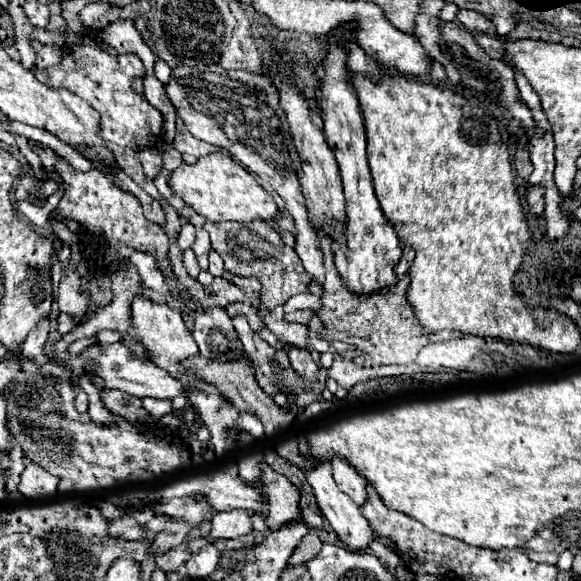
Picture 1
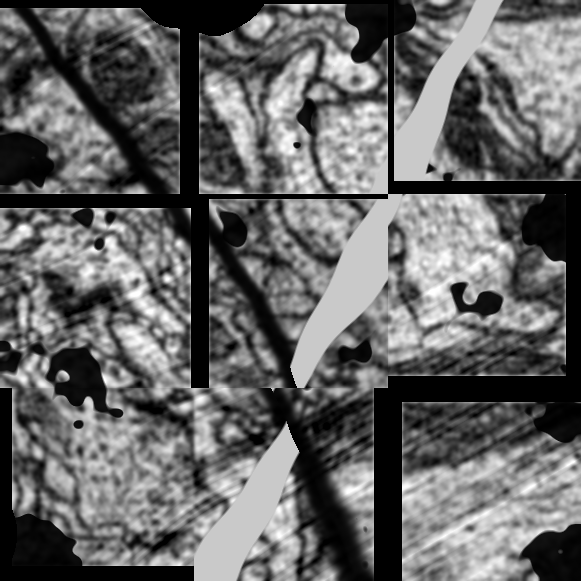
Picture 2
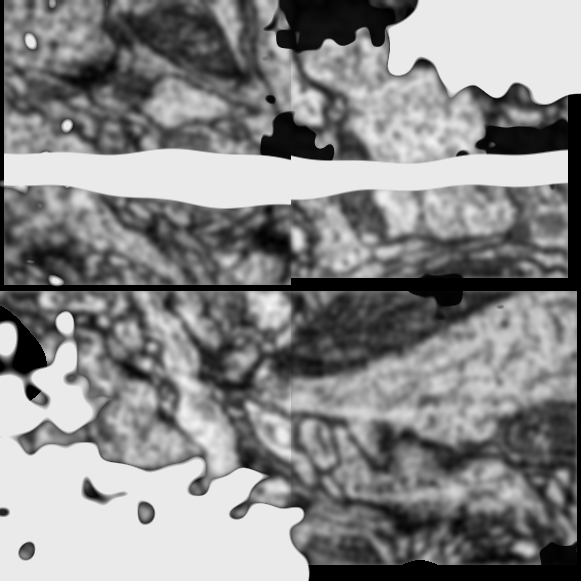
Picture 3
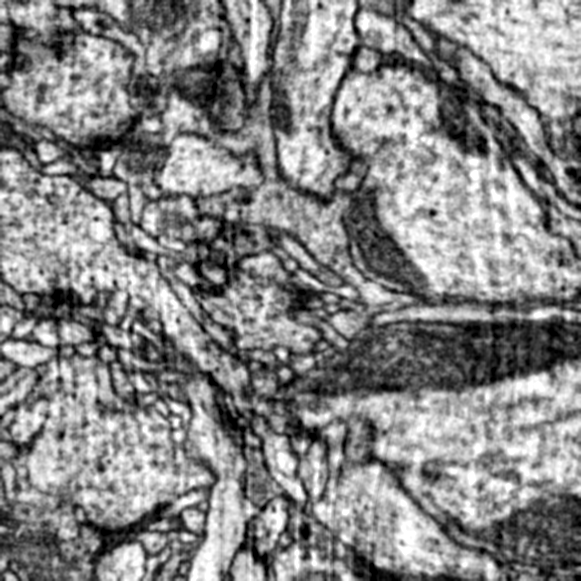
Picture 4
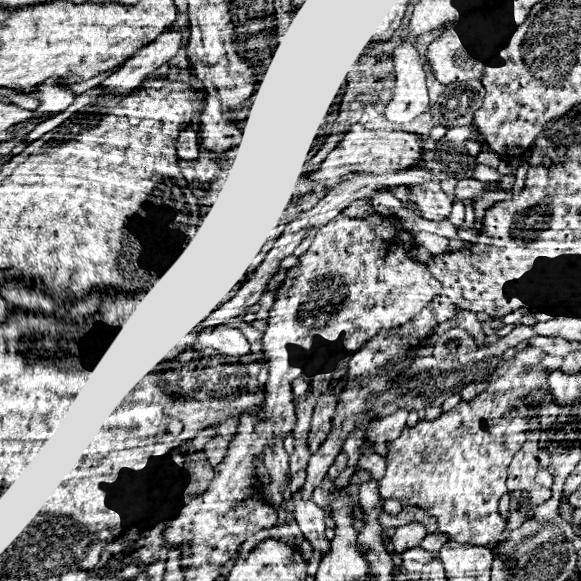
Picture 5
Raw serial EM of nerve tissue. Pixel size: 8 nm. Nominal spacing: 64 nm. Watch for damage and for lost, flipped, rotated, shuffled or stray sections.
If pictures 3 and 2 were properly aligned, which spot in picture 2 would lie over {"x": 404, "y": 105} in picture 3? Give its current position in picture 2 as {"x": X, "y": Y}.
{"x": 449, "y": 232}

